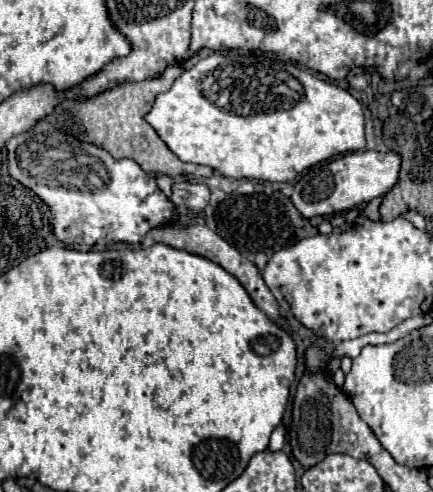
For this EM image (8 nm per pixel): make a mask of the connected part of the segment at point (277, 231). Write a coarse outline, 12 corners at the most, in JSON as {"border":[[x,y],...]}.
{"border":[[275,192],[231,194],[215,232],[249,256],[319,234]]}

